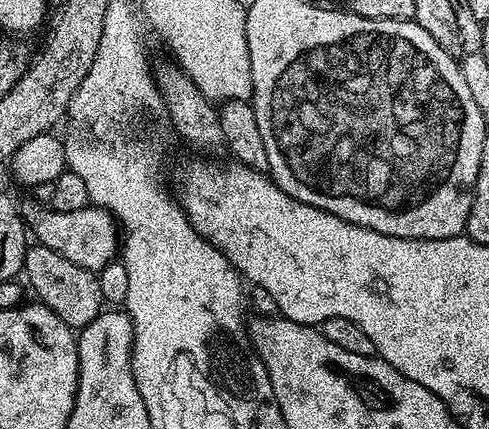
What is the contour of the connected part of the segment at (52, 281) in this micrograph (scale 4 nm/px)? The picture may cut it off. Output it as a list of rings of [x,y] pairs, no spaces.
[[[30,245],[27,246],[26,256],[24,257],[24,261],[22,262],[24,268],[24,276],[26,275],[25,282],[28,284],[30,282],[30,287],[35,291],[37,302],[41,303],[43,307],[47,307],[48,309],[52,309],[52,313],[56,313],[56,317],[60,317],[60,321],[64,321],[71,329],[81,329],[89,325],[92,321],[96,321],[96,317],[102,310],[104,310],[104,304],[102,302],[102,294],[100,293],[100,281],[98,280],[97,274],[93,271],[89,271],[88,269],[84,269],[80,265],[76,265],[76,261],[68,261],[68,257],[60,257],[60,253],[56,253],[52,249],[48,249],[47,247],[43,247],[41,245]]]

